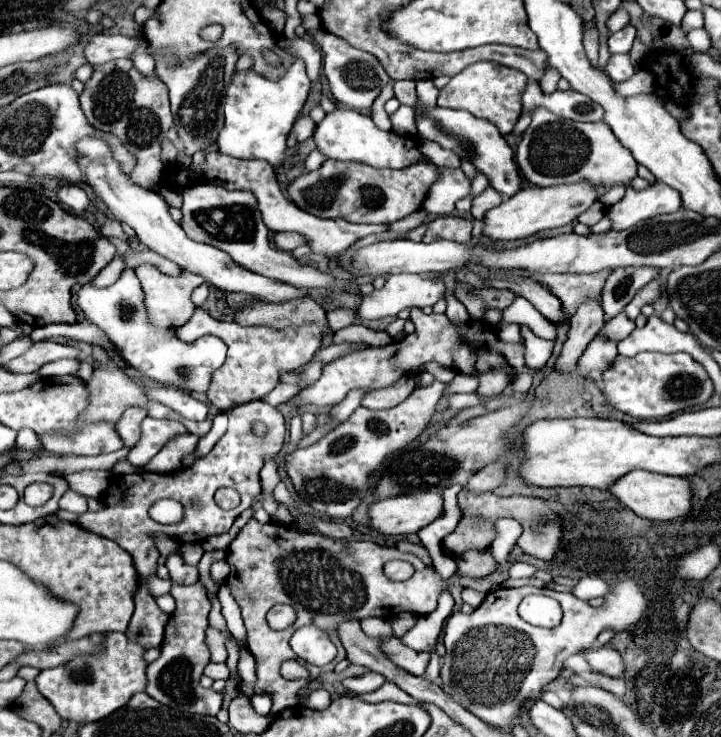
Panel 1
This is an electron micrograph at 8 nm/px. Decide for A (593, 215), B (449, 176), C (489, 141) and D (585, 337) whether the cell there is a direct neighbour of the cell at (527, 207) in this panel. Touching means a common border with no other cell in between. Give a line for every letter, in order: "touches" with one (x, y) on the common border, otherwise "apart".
A: touches (585, 210)
B: apart
C: touches (514, 194)
D: apart

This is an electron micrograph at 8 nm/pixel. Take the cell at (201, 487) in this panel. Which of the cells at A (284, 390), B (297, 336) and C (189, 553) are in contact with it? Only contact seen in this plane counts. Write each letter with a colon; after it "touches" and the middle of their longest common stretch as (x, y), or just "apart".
A: touches (270, 404)
B: touches (244, 403)
C: touches (191, 542)

